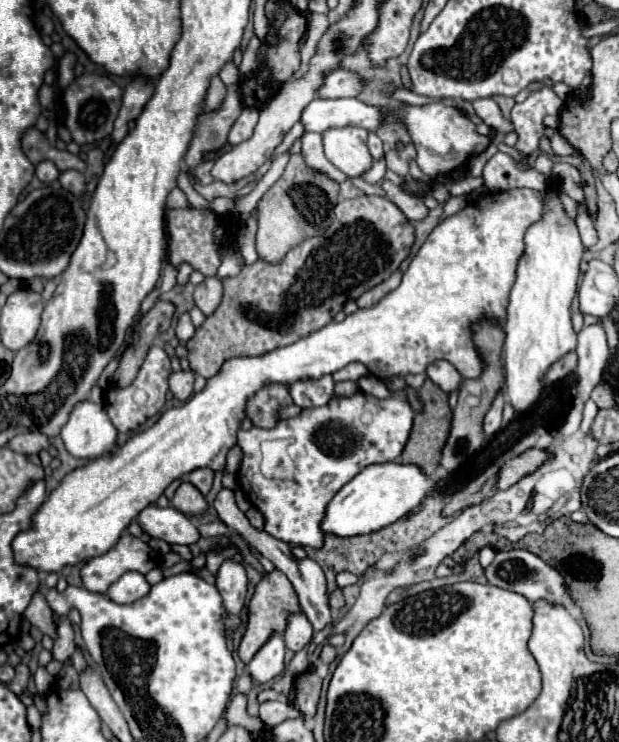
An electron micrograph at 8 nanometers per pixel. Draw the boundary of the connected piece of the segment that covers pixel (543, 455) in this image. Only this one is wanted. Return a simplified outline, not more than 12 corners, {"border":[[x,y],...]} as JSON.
{"border":[[528,449],[504,459],[498,471],[498,489],[534,473],[550,455]]}

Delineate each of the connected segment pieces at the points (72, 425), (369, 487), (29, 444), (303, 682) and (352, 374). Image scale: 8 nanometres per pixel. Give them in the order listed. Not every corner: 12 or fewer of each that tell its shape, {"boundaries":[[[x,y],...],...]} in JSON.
{"boundaries":[[[90,399],[70,411],[60,437],[70,455],[94,459],[116,445],[106,409]],[[370,465],[326,505],[324,535],[380,531],[436,483],[416,465]],[[22,433],[8,441],[8,447],[34,455],[48,449],[44,433]],[[306,671],[294,681],[294,705],[306,725],[316,713],[322,679]],[[350,363],[336,371],[334,381],[358,381],[368,375],[366,365]]]}

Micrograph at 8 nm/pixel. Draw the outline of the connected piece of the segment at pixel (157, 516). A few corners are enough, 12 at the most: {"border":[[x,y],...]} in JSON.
{"border":[[148,505],[138,523],[170,545],[200,539],[194,523],[174,507]]}

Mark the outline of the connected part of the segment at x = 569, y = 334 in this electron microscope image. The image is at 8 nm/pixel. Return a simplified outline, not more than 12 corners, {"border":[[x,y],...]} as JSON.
{"border":[[560,199],[526,229],[506,309],[506,397],[526,411],[576,349],[584,253]]}

